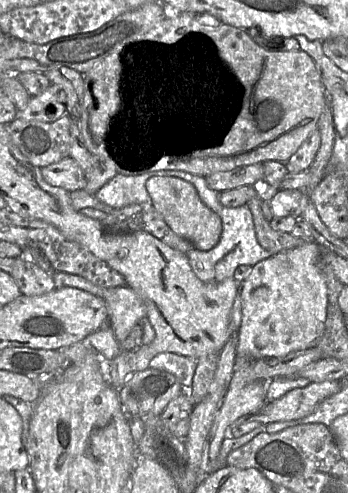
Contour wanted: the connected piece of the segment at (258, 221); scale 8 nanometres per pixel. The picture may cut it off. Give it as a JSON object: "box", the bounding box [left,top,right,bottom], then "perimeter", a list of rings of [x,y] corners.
{"box":[246,195,308,255],"perimeter":[[[261,195],[252,198],[246,204],[252,213],[257,241],[271,255],[283,250],[293,249],[308,241],[295,237],[291,232],[287,233],[273,229],[269,221],[264,218],[260,205]]]}

